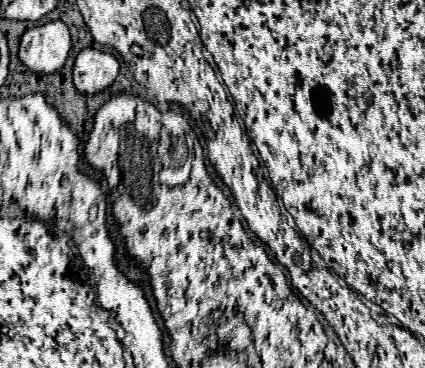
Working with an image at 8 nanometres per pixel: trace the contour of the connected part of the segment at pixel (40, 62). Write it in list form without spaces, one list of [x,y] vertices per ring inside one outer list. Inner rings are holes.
[[[49,21],[23,33],[19,59],[35,73],[55,73],[65,65],[69,51],[71,35],[67,25],[63,21]]]

